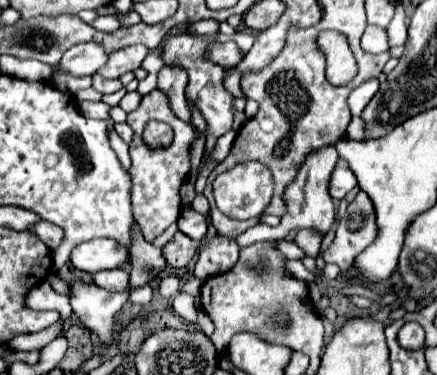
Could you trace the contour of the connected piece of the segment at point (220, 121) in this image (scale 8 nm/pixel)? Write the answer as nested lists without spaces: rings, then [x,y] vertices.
[[[204,20],[204,22],[194,22],[188,30],[204,36],[204,38],[190,38],[186,34],[180,34],[172,40],[168,40],[166,44],[166,50],[164,50],[164,62],[178,62],[182,64],[186,70],[188,70],[188,88],[186,88],[186,94],[196,102],[196,106],[202,110],[204,118],[208,120],[208,136],[210,140],[214,140],[216,136],[222,136],[226,134],[230,128],[232,128],[232,102],[234,98],[224,90],[222,86],[222,68],[208,62],[204,58],[204,50],[206,50],[206,44],[212,40],[212,36],[218,32],[218,22],[214,20]]]

